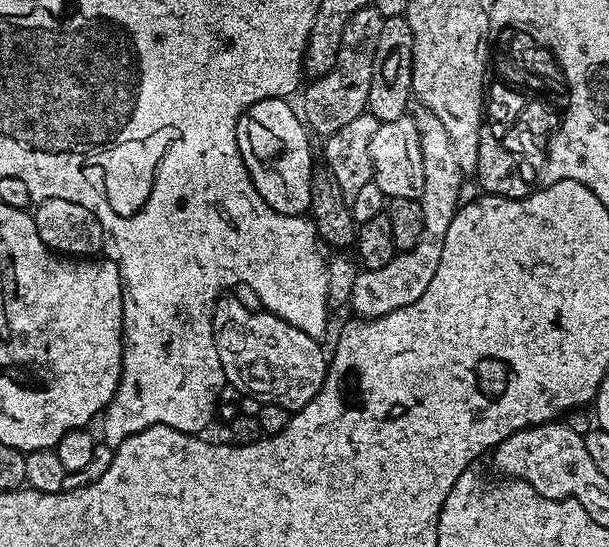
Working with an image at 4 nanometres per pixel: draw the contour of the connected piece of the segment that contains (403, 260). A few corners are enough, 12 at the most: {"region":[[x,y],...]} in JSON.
{"region":[[413,111],[424,160],[416,248],[356,274],[362,320],[416,304],[440,268],[464,172],[444,124]]}

